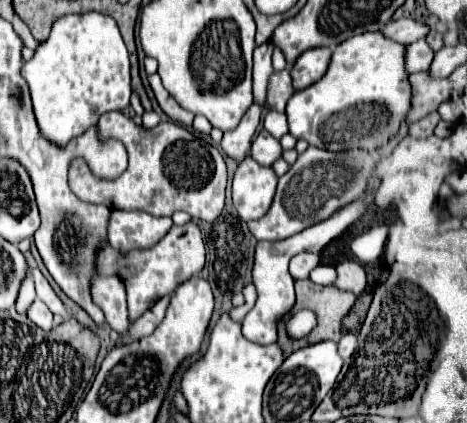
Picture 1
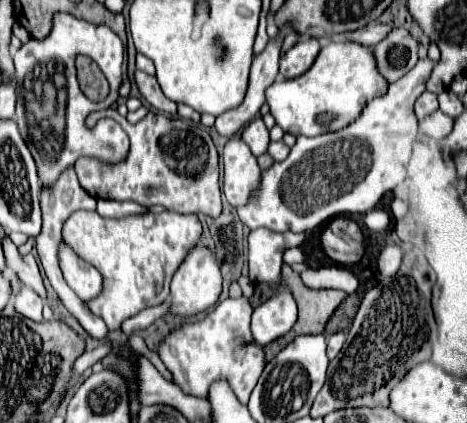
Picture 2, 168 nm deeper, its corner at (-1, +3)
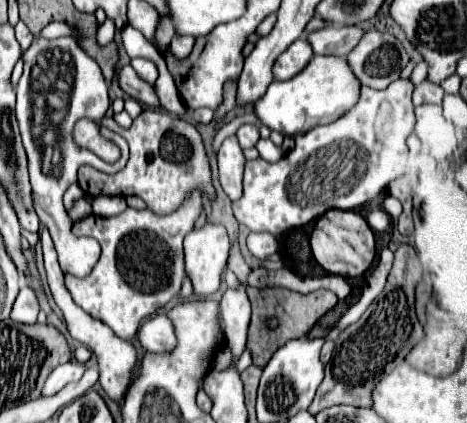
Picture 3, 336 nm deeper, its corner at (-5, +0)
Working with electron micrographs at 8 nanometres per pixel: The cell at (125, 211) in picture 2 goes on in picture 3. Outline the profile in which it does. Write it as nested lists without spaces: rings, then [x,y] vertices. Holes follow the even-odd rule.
[[[101,195],[93,199],[91,207],[93,207],[93,213],[99,217],[113,217],[113,215],[119,215],[123,209],[127,209],[127,203],[123,197]]]

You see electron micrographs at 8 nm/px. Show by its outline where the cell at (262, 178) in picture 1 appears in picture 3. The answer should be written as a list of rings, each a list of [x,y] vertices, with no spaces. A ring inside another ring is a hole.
[[[235,135],[227,137],[217,153],[217,163],[219,163],[219,181],[223,191],[229,195],[231,201],[239,199],[243,189],[241,189],[241,179],[243,179],[243,165],[245,157],[239,147],[239,141]]]

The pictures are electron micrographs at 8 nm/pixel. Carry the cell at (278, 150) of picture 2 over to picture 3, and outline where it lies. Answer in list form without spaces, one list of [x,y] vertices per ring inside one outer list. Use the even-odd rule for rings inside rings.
[[[259,139],[257,145],[255,145],[255,149],[257,149],[259,155],[261,155],[263,159],[267,159],[267,161],[277,161],[279,157],[283,157],[283,149],[277,147],[277,145],[273,145],[271,139]]]

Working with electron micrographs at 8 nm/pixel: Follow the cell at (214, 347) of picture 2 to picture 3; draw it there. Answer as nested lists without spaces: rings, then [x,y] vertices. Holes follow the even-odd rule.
[[[159,313],[141,325],[139,343],[145,351],[167,351],[175,347],[171,321],[167,321],[165,313]]]

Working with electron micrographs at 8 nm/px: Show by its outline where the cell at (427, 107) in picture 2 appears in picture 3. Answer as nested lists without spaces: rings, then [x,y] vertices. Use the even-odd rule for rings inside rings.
[[[423,79],[415,89],[413,89],[413,105],[421,105],[421,103],[441,103],[443,99],[443,89],[435,83],[431,83],[429,79]]]

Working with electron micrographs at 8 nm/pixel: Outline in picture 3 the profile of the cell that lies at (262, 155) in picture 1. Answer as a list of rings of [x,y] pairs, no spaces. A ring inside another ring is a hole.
[[[241,125],[235,135],[237,135],[237,141],[243,149],[245,147],[255,147],[255,143],[259,141],[259,129],[255,125]]]

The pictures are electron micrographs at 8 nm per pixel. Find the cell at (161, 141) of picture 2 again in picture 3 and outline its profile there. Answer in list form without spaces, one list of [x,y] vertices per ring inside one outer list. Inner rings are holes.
[[[145,109],[133,121],[129,129],[119,127],[111,117],[105,117],[93,123],[99,123],[99,127],[107,127],[119,133],[121,137],[125,137],[125,141],[129,143],[129,161],[119,173],[113,173],[113,175],[107,175],[89,165],[83,165],[79,169],[79,185],[87,195],[91,197],[137,195],[145,201],[147,209],[159,215],[167,215],[173,209],[177,209],[177,205],[181,205],[185,195],[195,187],[201,189],[205,195],[209,193],[213,197],[211,169],[209,169],[209,161],[205,155],[205,147],[203,147],[199,131],[189,121],[171,117],[165,111]]]

